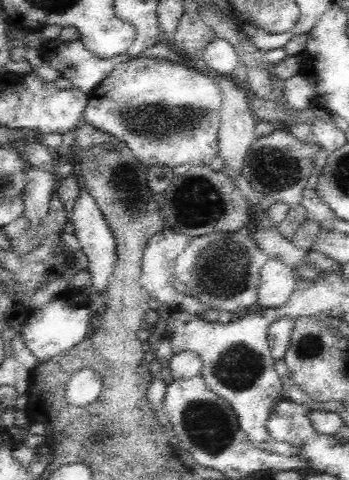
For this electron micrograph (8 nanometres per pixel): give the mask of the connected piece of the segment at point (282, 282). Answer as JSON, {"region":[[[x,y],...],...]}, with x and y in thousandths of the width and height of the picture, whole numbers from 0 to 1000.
{"region":[[[765,535],[745,565],[736,629],[756,642],[808,638],[845,602],[840,556],[802,542],[802,535]]]}

